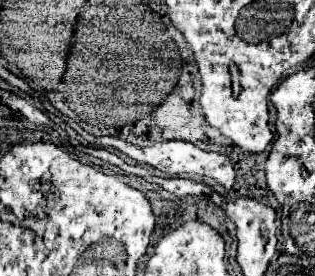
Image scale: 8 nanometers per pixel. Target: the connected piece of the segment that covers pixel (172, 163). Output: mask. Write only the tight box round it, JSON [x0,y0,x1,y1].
[72,125,234,191]

